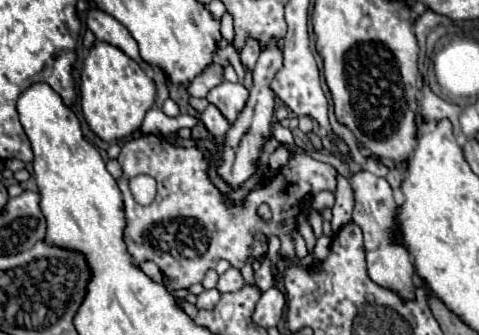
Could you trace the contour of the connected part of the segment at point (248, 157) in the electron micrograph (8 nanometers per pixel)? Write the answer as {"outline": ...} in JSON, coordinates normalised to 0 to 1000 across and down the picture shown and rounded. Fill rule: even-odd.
{"outline":[[[564,116],[555,140],[547,146],[539,188],[526,212],[530,254],[522,266],[522,296],[505,337],[497,343],[493,367],[472,397],[472,439],[468,439],[468,481],[455,499],[455,522],[472,552],[484,564],[501,564],[526,522],[539,510],[539,475],[547,463],[547,445],[564,409],[564,373],[572,361],[572,272],[564,266],[564,242],[572,236],[576,212],[589,200],[589,146],[580,140],[580,116]]]}

